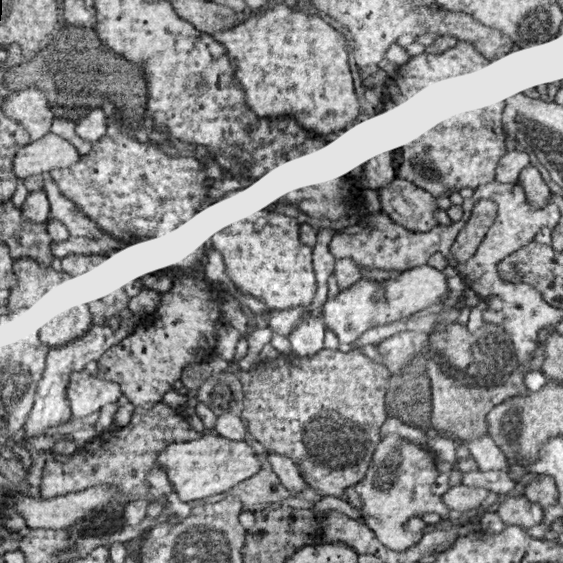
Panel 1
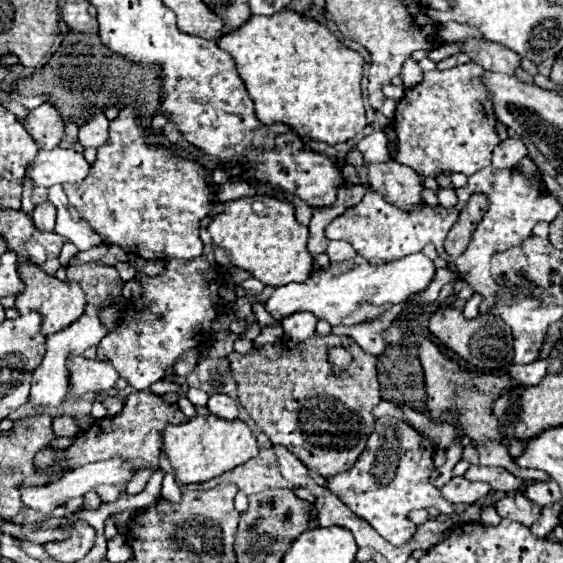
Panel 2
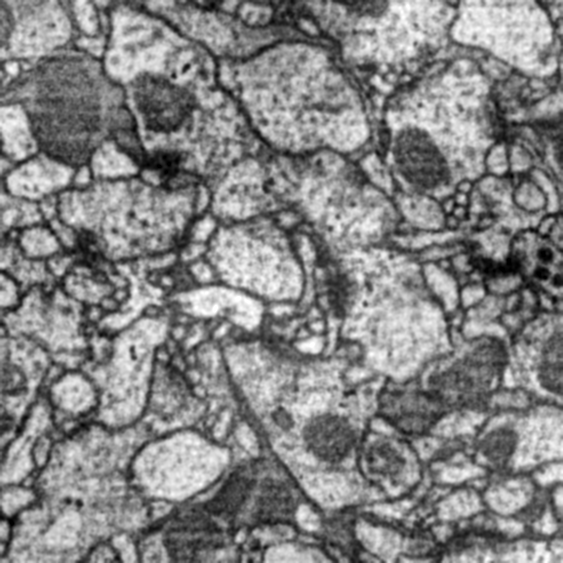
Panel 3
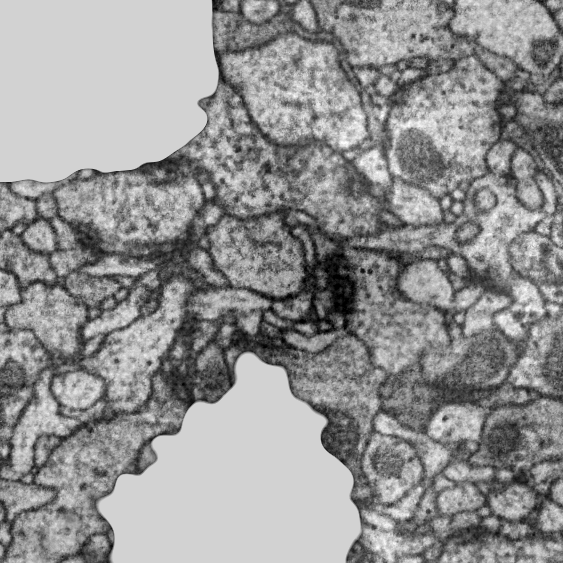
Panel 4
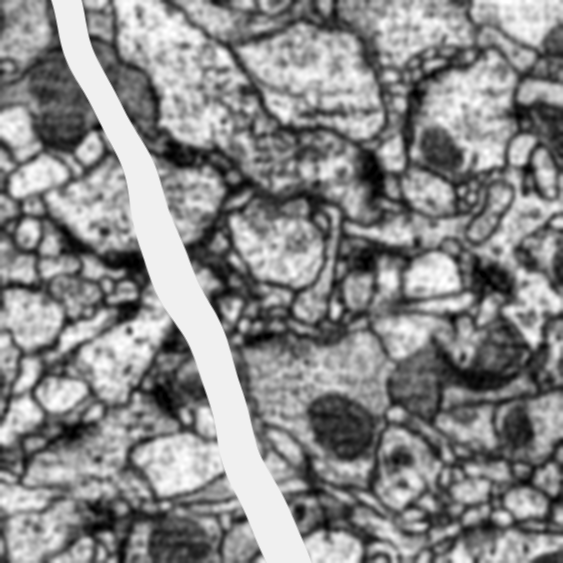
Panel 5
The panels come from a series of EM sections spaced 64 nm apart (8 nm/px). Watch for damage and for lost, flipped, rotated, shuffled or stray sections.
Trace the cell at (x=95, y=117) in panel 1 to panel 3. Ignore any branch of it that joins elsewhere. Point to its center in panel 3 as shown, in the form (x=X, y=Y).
(x=109, y=162)

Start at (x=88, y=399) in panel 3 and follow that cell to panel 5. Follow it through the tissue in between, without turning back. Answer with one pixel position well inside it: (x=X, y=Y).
(x=58, y=395)

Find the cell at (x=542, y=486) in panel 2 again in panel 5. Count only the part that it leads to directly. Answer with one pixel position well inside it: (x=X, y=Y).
(x=548, y=478)

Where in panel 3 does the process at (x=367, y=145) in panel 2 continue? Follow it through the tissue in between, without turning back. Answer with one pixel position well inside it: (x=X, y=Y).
(x=375, y=171)

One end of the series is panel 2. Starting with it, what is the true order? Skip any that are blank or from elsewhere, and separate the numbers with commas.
2, 1, 5, 4, 3

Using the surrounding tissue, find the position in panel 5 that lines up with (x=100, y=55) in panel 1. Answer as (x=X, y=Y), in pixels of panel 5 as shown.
(x=116, y=62)

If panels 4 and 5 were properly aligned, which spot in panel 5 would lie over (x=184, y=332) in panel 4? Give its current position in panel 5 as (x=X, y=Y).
(x=165, y=339)

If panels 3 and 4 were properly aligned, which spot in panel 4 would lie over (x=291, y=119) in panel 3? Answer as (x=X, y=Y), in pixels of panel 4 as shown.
(x=291, y=119)

